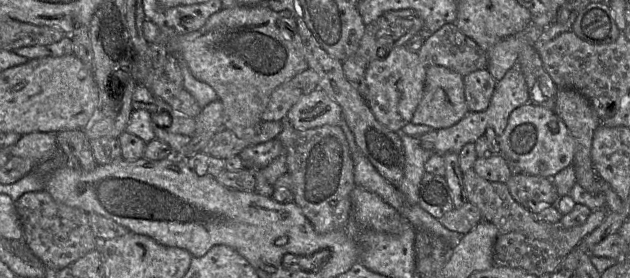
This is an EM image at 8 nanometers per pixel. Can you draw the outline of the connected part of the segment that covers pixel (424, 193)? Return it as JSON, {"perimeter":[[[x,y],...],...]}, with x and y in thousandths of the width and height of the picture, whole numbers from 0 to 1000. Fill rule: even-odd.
{"perimeter":[[[675,619],[665,665],[663,737],[692,788],[721,752],[717,691],[706,633]]]}

